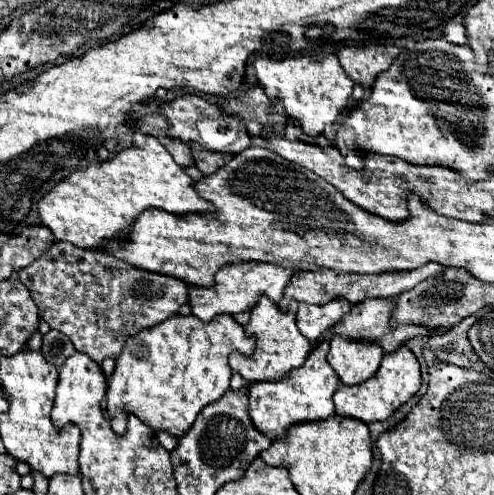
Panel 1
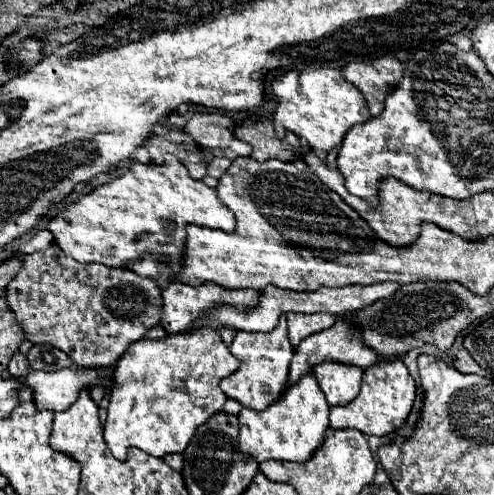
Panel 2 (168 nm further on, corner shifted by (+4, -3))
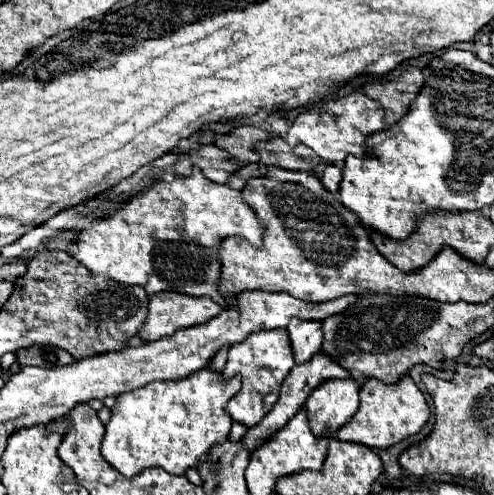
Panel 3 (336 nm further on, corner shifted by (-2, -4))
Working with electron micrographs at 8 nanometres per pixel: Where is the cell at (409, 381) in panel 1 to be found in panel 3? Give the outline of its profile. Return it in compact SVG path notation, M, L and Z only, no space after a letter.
M403 376L397 384L391 384L391 386L383 386L381 382L367 380L359 390L359 398L361 398L359 410L335 434L335 438L343 442L357 442L375 450L387 450L393 444L401 442L403 438L417 434L431 416L425 396L409 376Z

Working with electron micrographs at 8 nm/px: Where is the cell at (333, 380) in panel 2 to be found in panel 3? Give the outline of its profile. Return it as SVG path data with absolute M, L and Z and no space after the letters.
M347 380L323 382L307 400L307 418L317 438L337 432L359 408L359 384Z

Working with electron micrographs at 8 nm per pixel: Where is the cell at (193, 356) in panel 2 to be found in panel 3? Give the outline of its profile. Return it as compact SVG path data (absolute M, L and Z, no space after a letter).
M203 368L201 372L191 374L183 380L170 382L151 382L143 388L125 392L117 396L117 404L111 408L111 420L105 424L105 438L101 444L103 458L125 478L133 478L141 474L145 468L163 468L169 474L185 476L189 468L205 462L209 450L229 436L231 418L227 418L225 404L241 390L241 378L233 378L227 382L221 374Z

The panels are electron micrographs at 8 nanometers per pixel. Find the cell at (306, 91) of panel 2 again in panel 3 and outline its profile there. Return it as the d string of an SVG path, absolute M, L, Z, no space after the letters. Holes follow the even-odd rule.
M357 90L345 98L318 103L316 108L300 113L295 118L293 126L289 128L287 144L291 148L295 148L297 144L305 144L311 150L315 150L321 160L335 164L335 162L343 162L349 154L357 158L365 158L369 154L365 146L365 138L375 132L381 132L383 128L387 128L383 106L379 106L379 102L373 102L363 92ZM325 105L327 106L324 108Z

